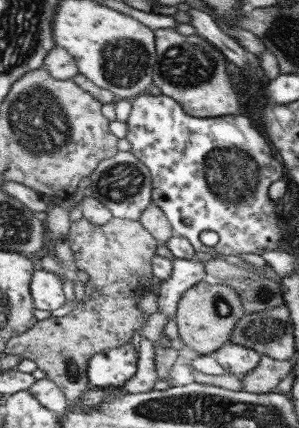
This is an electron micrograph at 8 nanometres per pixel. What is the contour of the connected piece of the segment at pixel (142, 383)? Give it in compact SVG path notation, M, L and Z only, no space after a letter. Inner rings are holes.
M142 337L142 342L137 373L123 388L129 394L151 392L156 386L156 382L161 380L155 363L155 347L148 343L148 338Z

